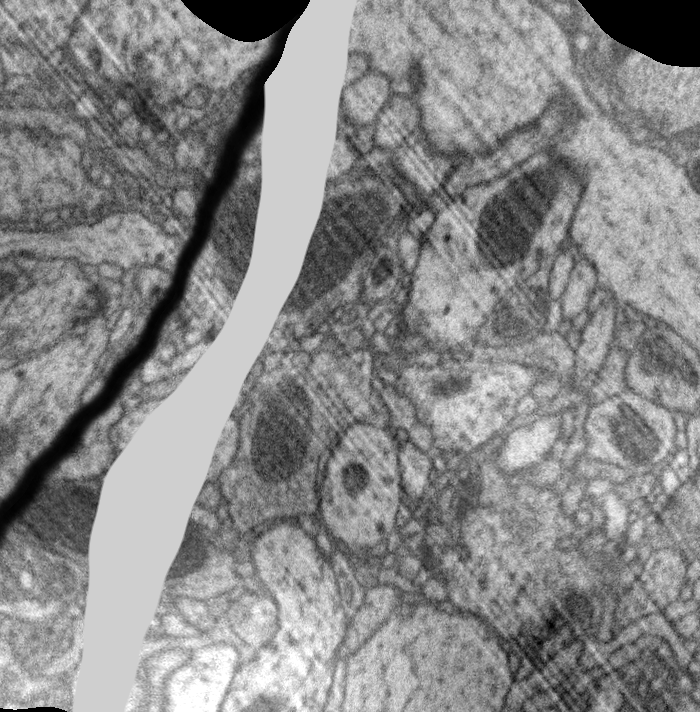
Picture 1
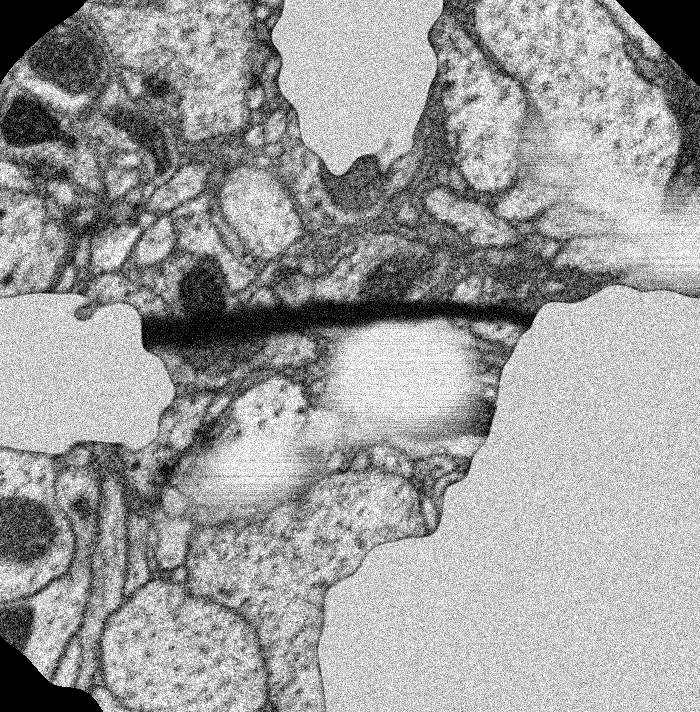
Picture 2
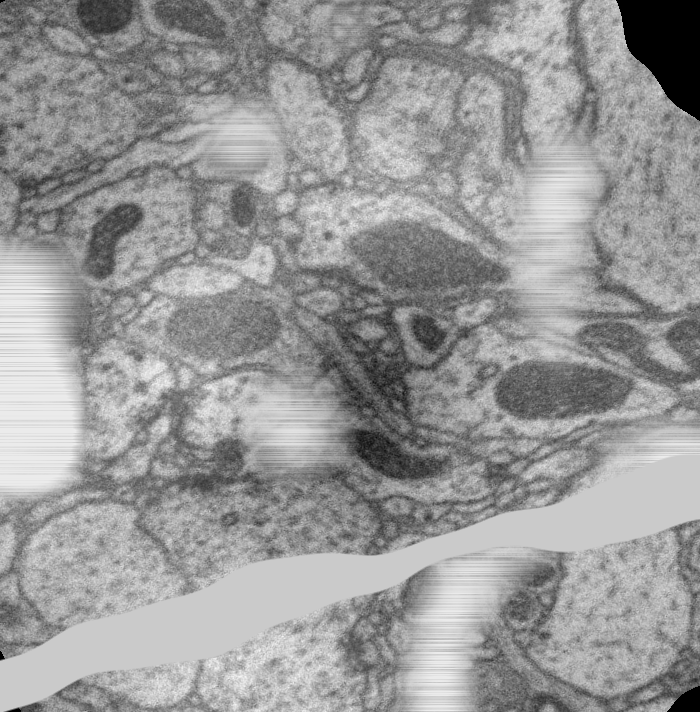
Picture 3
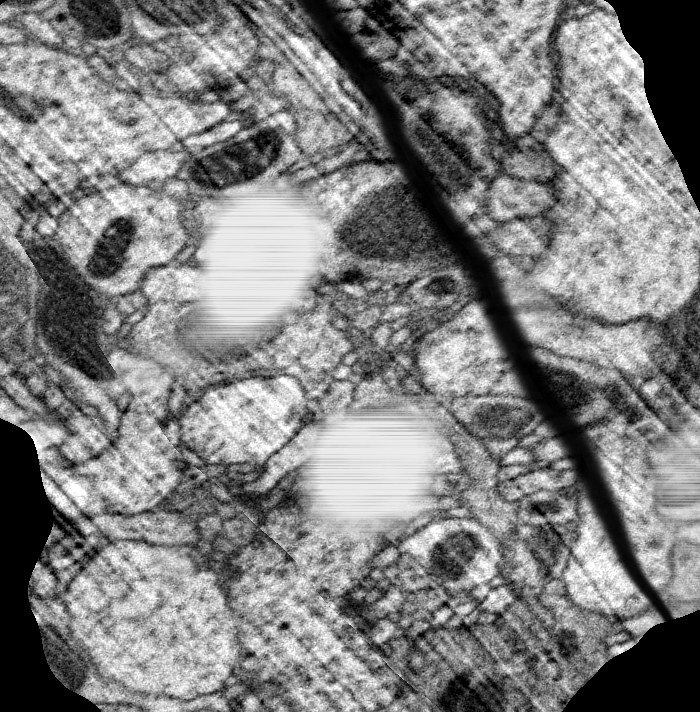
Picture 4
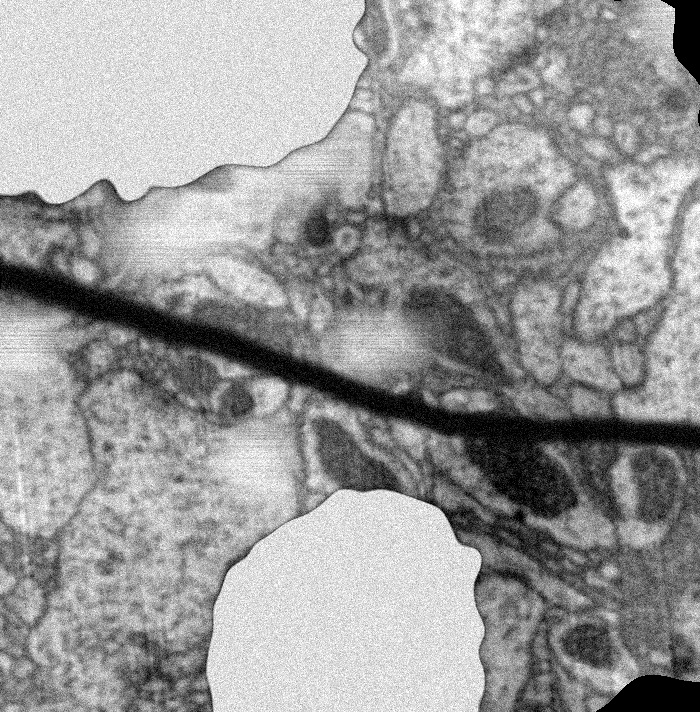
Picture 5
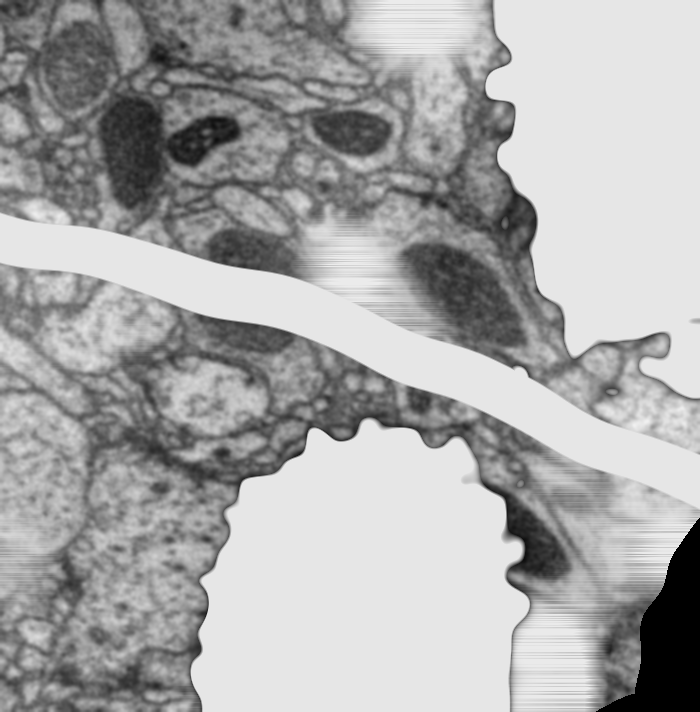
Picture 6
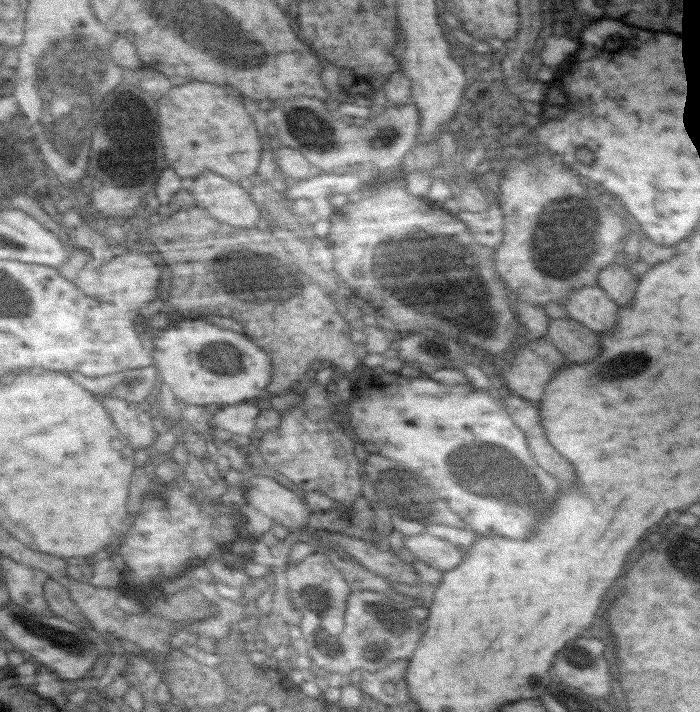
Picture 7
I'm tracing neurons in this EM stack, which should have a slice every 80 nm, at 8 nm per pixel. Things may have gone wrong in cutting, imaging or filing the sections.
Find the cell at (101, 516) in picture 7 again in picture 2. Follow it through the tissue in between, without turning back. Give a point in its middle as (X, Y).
(164, 652)

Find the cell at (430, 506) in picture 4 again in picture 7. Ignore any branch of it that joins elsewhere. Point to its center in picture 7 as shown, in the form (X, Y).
(266, 495)

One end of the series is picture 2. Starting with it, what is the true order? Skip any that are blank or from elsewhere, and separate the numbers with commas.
2, 5, 3, 6, 4, 1, 7

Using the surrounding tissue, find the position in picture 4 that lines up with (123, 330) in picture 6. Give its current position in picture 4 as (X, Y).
(160, 446)

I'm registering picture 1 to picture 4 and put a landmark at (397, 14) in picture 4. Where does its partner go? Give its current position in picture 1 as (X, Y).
(147, 77)

